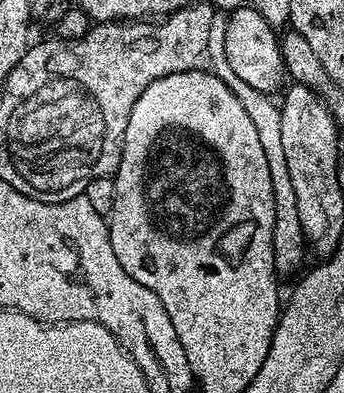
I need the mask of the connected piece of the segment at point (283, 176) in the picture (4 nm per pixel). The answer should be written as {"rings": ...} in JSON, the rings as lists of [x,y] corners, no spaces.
{"rings":[[[224,60],[211,64],[211,73],[214,73],[218,79],[223,79],[228,84],[240,102],[245,106],[245,111],[251,117],[256,126],[256,132],[259,133],[260,144],[263,145],[264,156],[267,157],[269,175],[272,176],[272,188],[274,198],[274,228],[273,228],[273,260],[274,269],[279,274],[288,274],[294,271],[304,258],[304,248],[306,249],[306,237],[302,230],[301,222],[298,216],[298,206],[296,206],[296,195],[288,164],[286,164],[286,155],[281,139],[281,114],[279,105],[269,95],[260,93],[258,89],[252,88],[250,84],[236,76],[232,66]]]}

